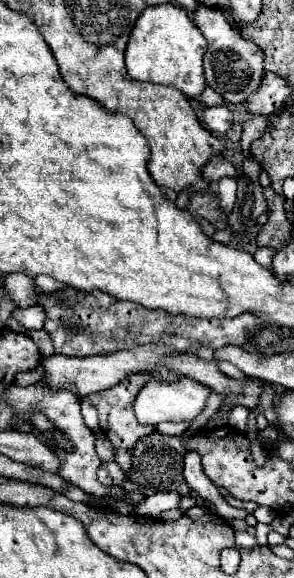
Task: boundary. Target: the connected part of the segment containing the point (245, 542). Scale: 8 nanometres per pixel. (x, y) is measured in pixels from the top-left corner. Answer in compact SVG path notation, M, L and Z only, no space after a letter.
M235 532L236 545L240 548L253 548L257 546L257 540L248 532Z

